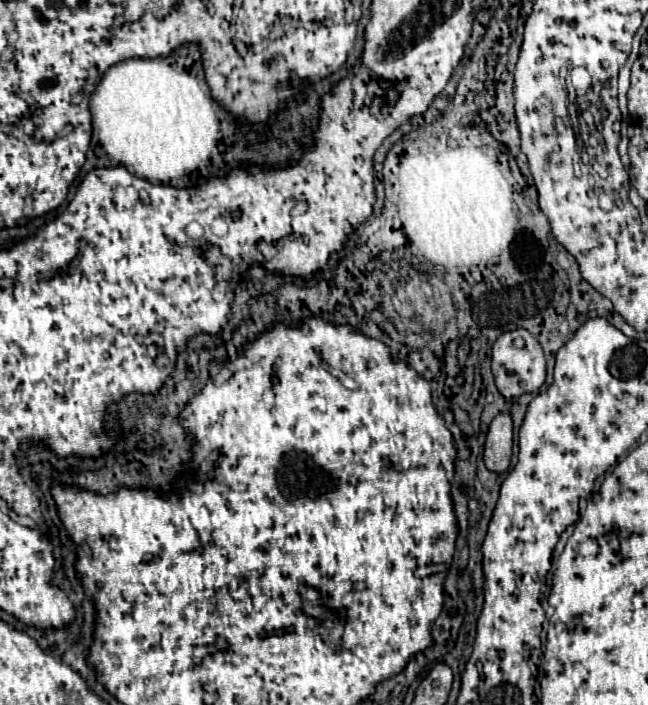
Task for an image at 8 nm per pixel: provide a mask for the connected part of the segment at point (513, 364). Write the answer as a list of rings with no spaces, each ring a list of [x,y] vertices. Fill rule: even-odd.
[[[524,328],[504,332],[492,346],[492,372],[496,388],[502,396],[514,398],[528,392],[536,392],[546,380],[546,358],[538,340]]]

